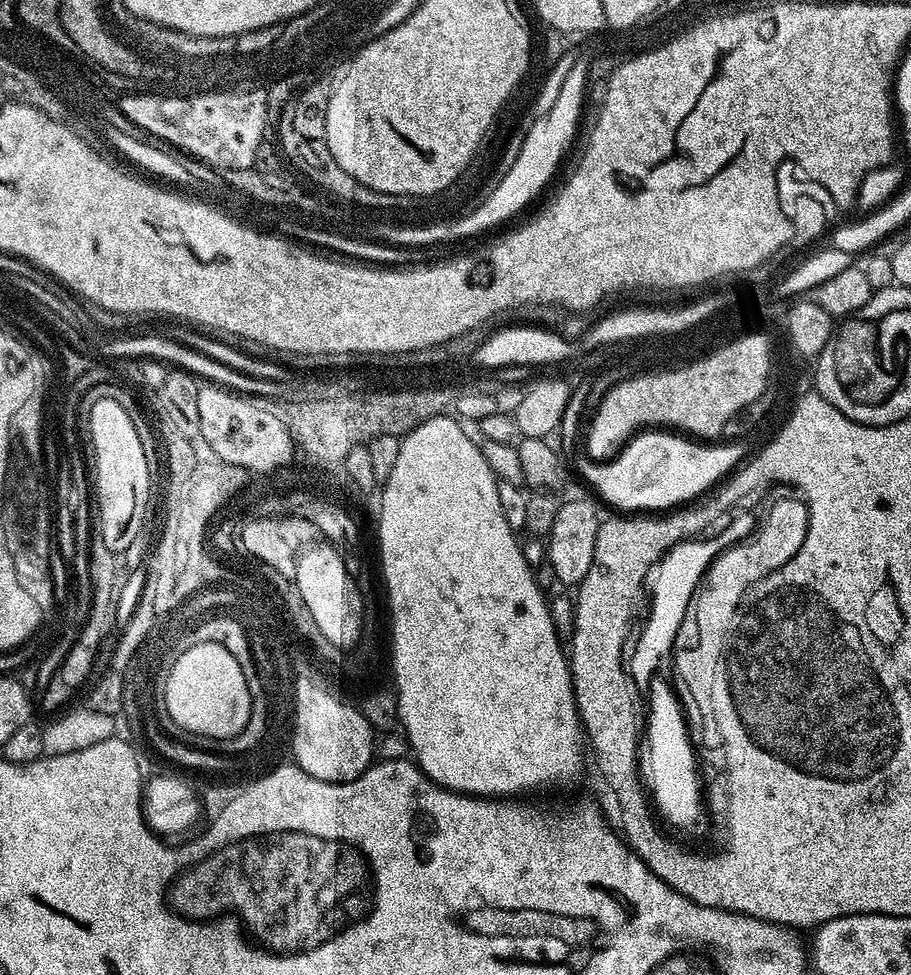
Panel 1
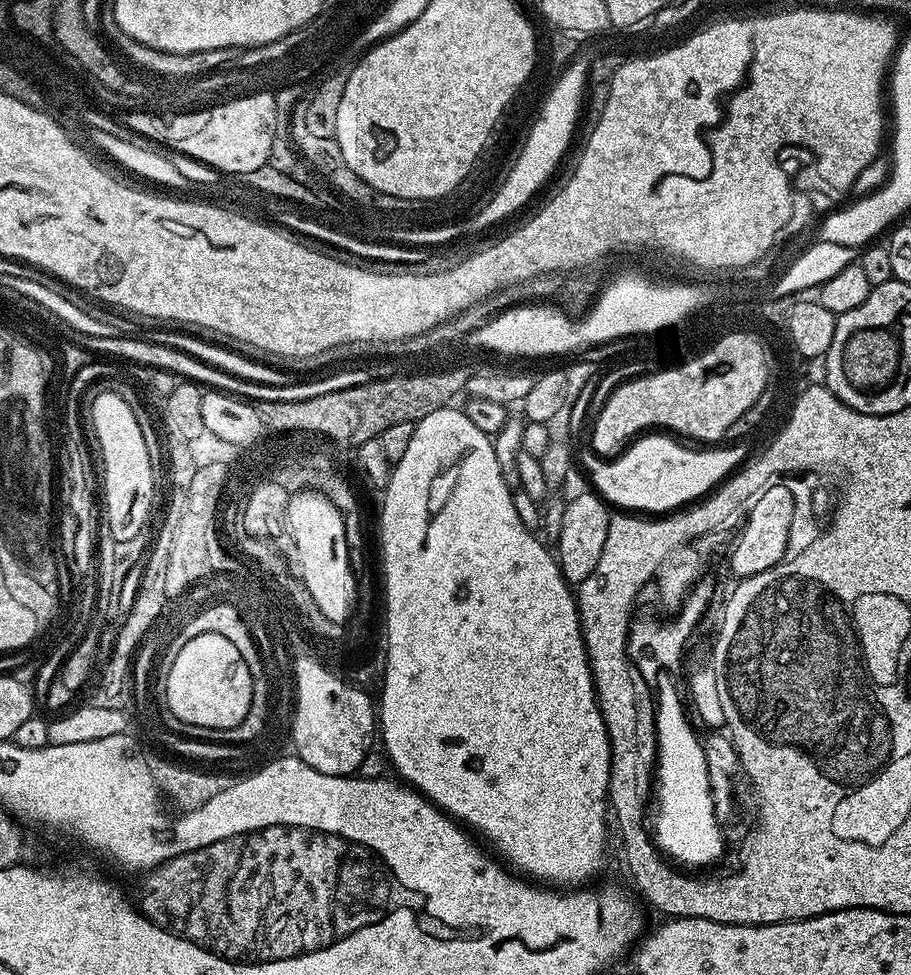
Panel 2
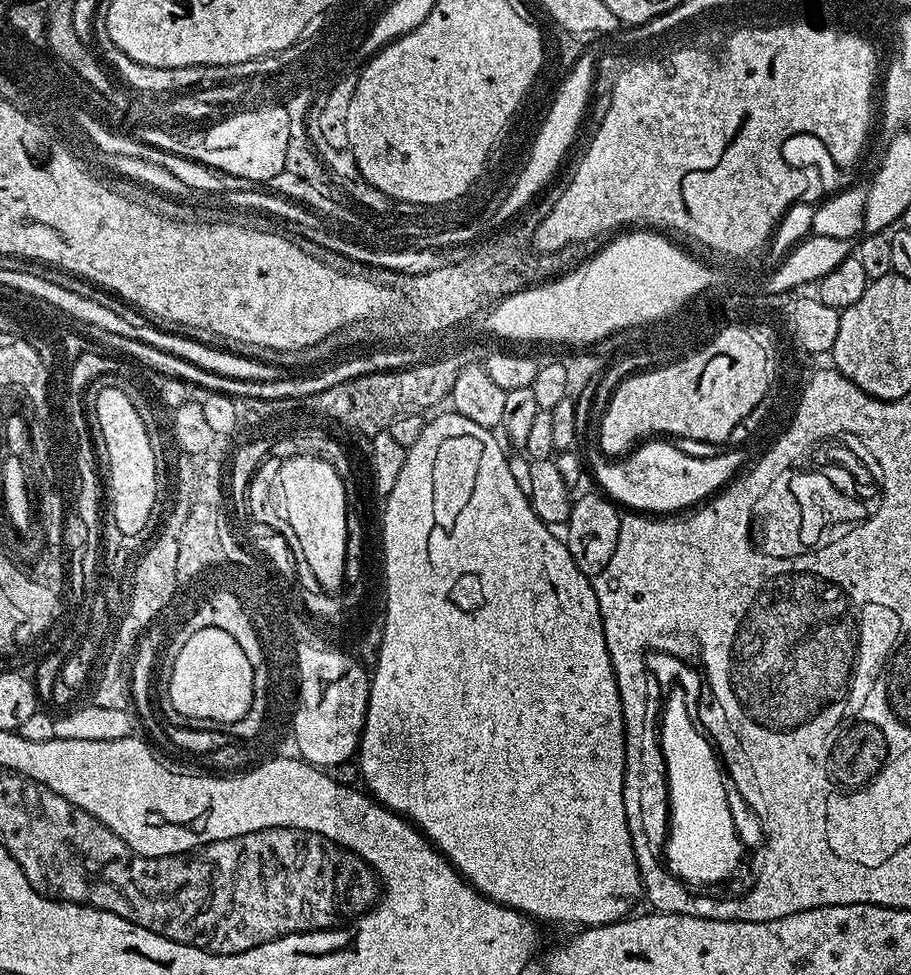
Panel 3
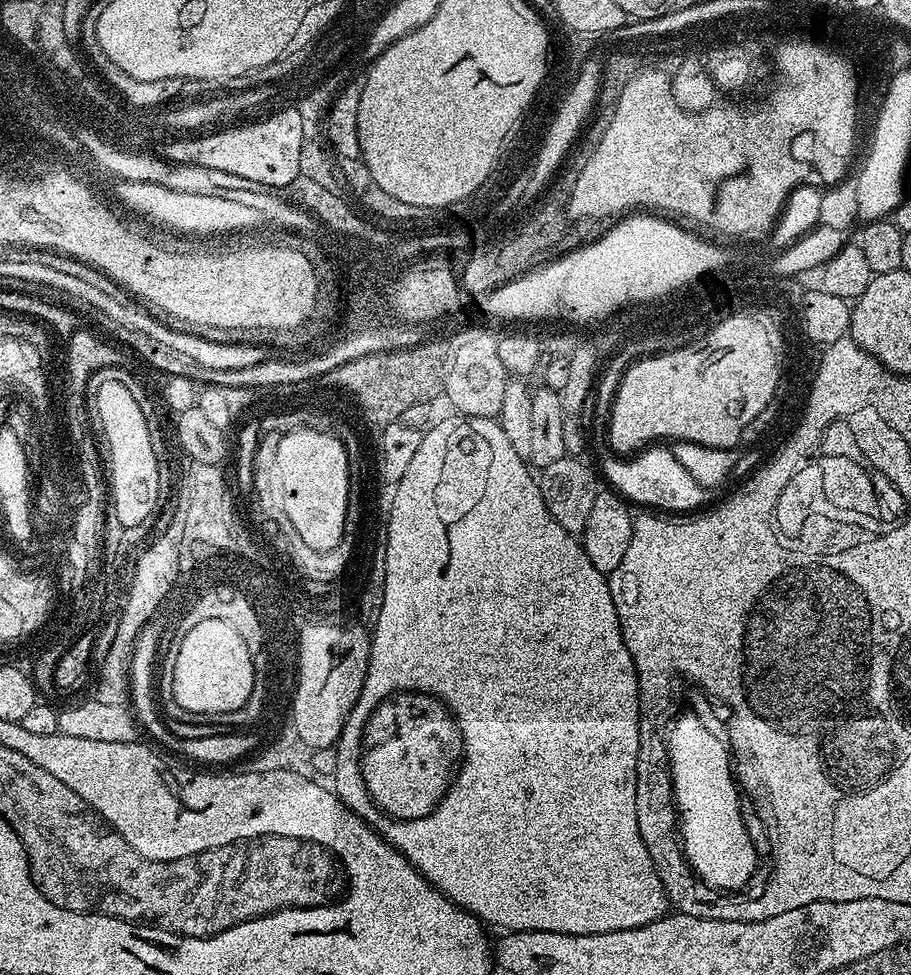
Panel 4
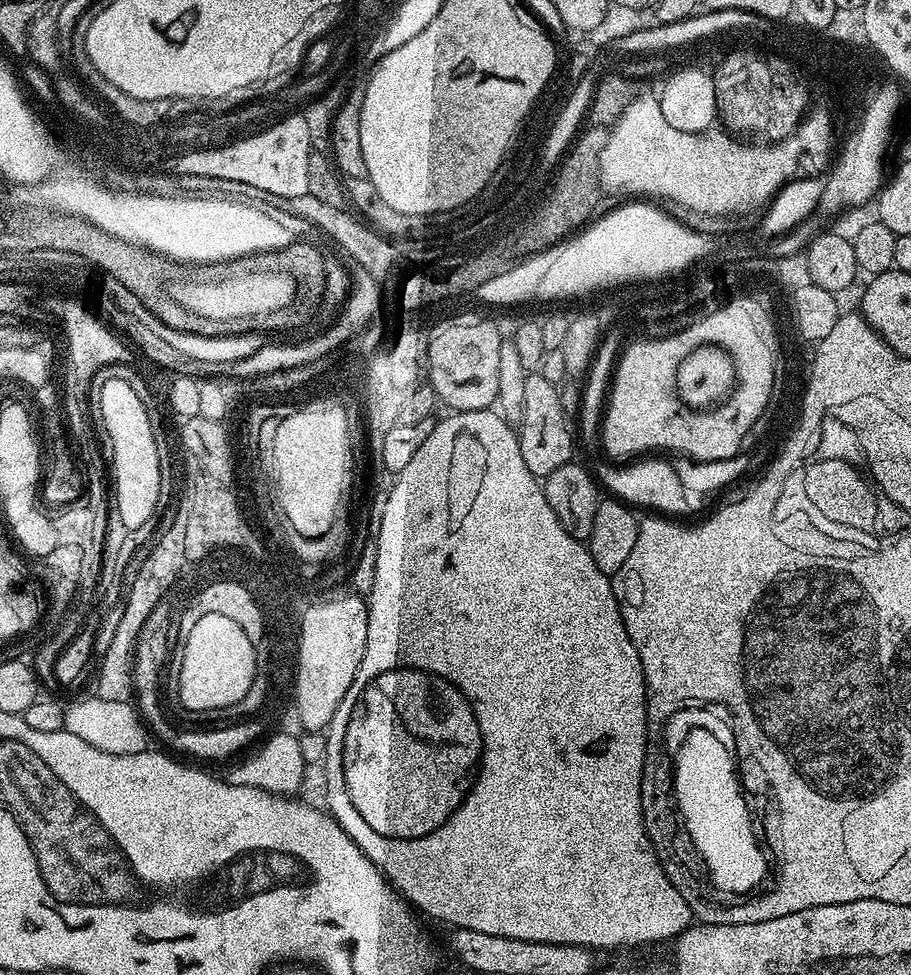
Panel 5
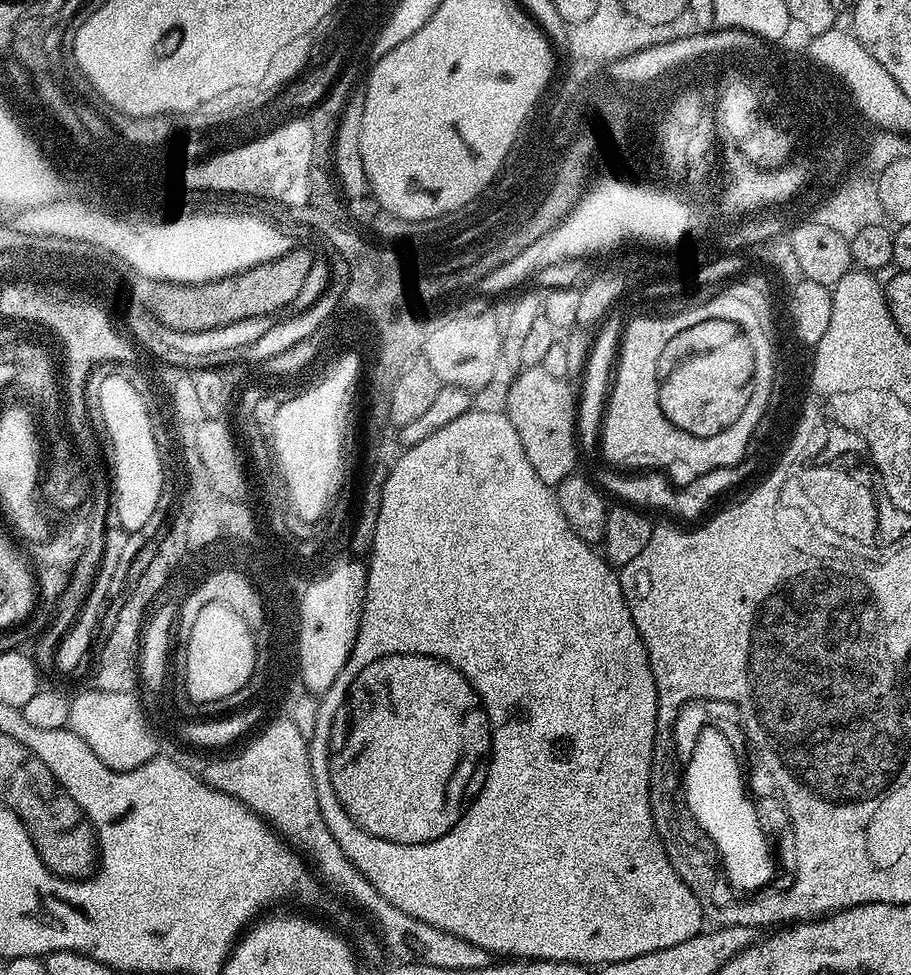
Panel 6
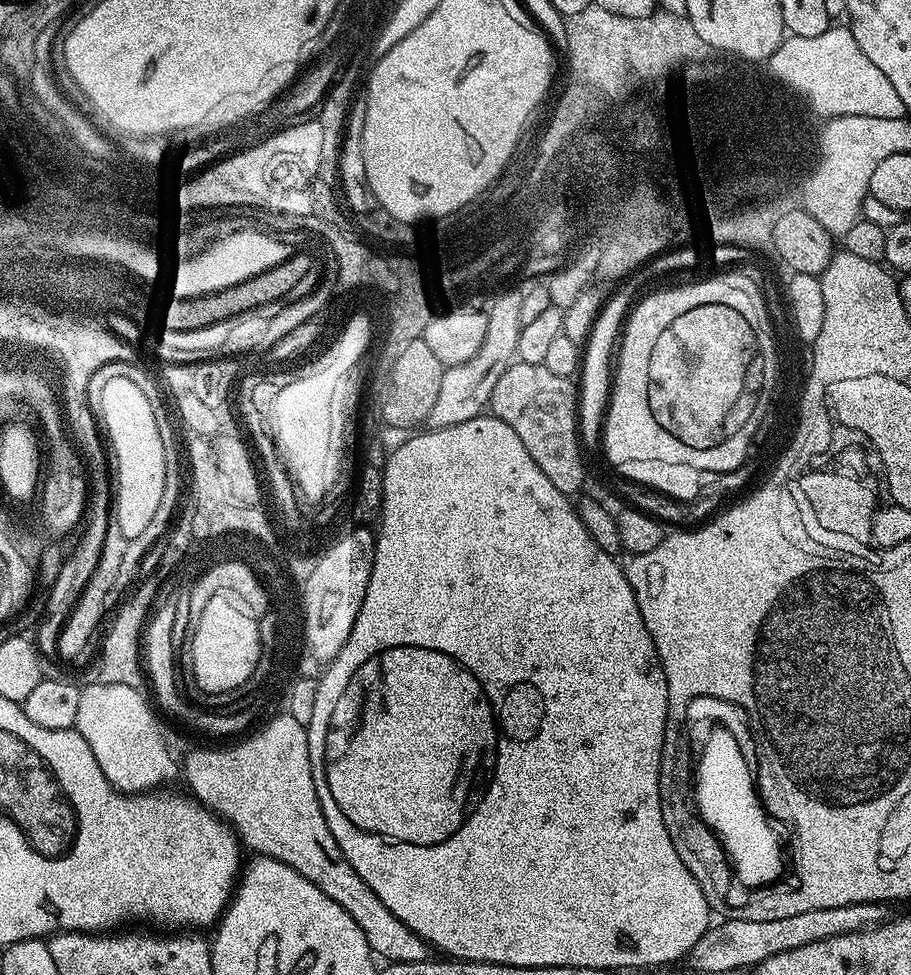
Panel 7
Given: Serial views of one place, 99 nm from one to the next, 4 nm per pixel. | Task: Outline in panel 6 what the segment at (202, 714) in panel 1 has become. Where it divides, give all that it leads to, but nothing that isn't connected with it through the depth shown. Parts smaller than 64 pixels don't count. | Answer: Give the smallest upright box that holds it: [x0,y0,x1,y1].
[182,603,255,704]

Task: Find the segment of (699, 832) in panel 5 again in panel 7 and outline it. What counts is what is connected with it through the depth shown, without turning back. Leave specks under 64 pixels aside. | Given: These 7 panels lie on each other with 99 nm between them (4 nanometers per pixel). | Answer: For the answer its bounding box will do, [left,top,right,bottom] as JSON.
[694,726,781,890]

